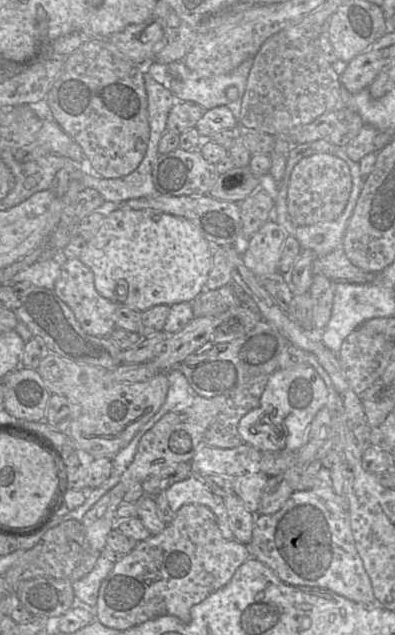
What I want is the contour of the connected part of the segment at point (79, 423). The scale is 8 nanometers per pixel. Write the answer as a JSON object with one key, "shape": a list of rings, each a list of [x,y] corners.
{"shape":[[[48,353],[36,370],[50,394],[62,395],[68,399],[68,435],[74,447],[86,459],[112,459],[161,408],[168,392],[166,371],[160,371],[142,382],[122,383],[112,378],[111,371],[76,363],[53,353]]]}

